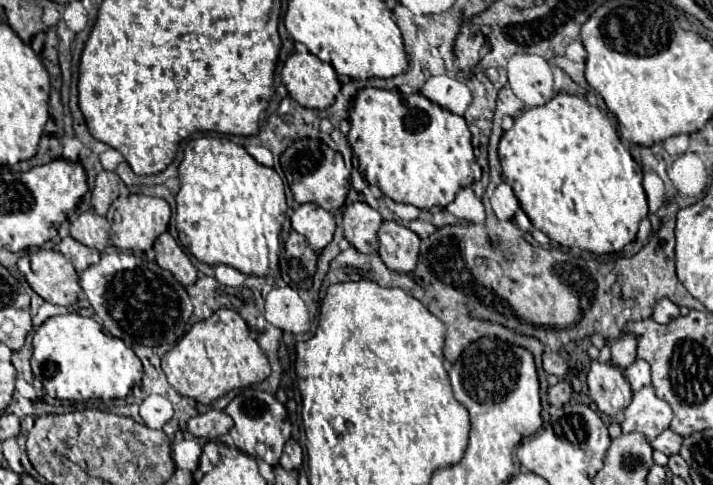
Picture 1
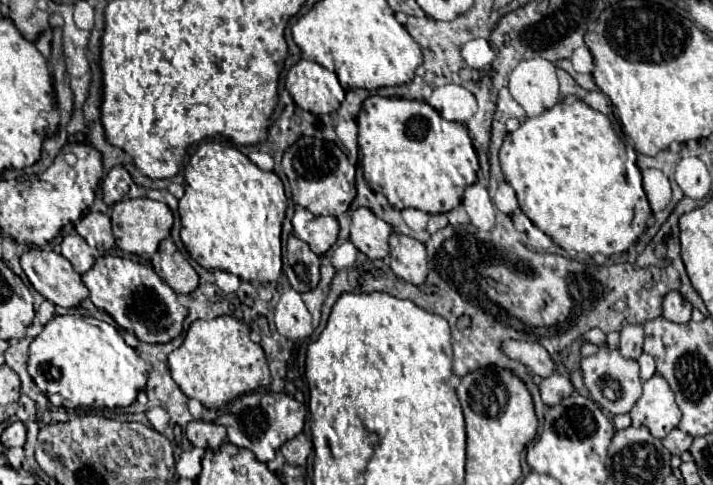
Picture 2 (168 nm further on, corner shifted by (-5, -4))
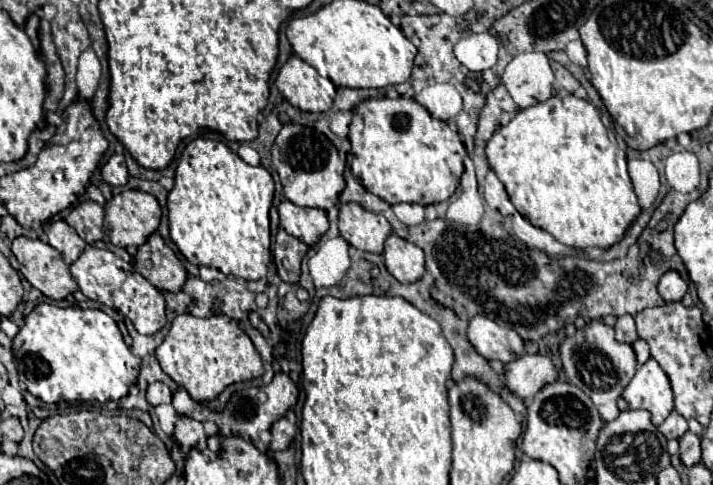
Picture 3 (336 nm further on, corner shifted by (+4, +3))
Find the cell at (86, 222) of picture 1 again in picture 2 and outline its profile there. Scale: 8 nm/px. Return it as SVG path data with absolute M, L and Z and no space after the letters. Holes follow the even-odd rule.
M89 212L75 224L75 230L79 236L85 238L89 246L97 248L99 252L109 252L115 246L111 218L105 216L103 212Z

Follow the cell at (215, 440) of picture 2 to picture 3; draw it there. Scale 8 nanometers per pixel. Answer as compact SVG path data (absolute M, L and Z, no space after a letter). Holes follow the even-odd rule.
M178 417L174 437L182 447L194 447L200 451L206 447L206 439L208 439L204 425L190 417Z

